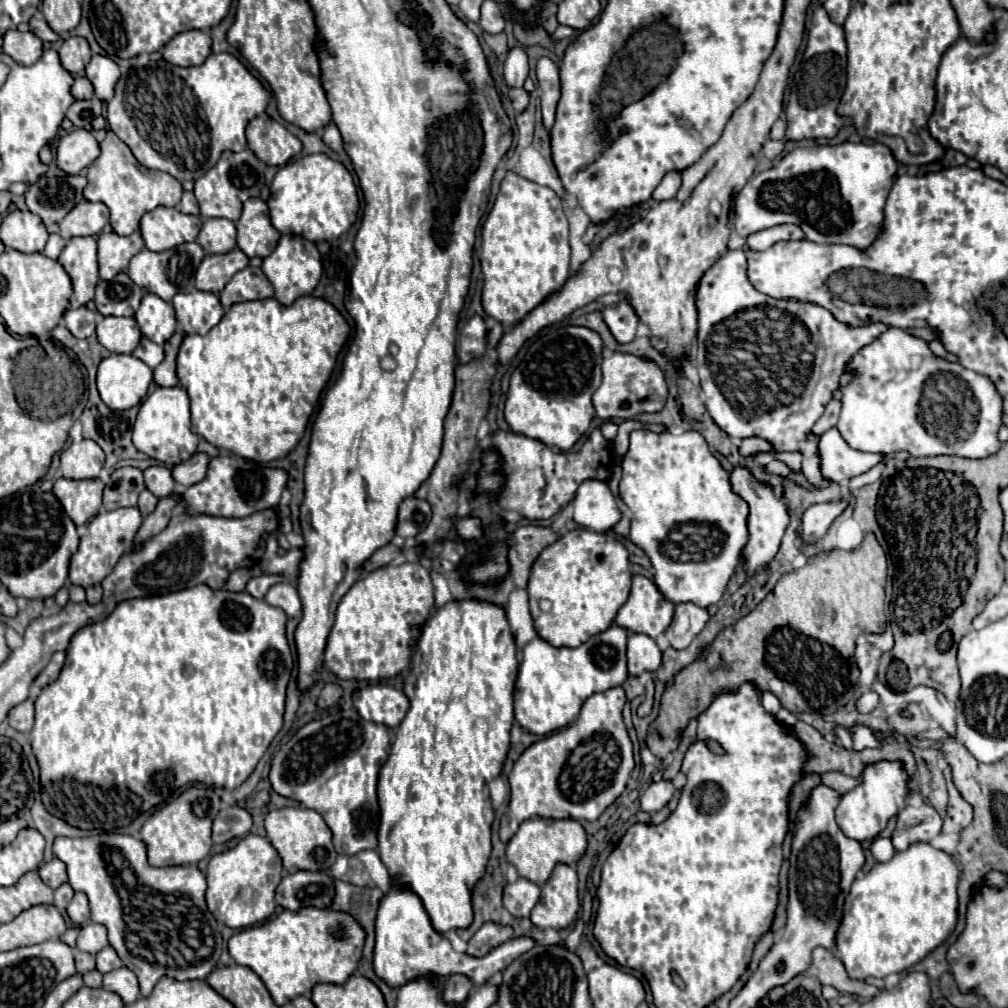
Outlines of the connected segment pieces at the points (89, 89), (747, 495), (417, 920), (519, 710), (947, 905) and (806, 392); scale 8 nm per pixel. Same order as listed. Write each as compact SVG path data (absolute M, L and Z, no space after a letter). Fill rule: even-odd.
M75 77L75 83L71 87L71 95L75 99L91 99L95 95L91 81L87 77Z
M735 467L729 475L729 481L731 481L733 491L749 505L749 517L747 517L749 541L741 551L743 573L745 573L745 579L749 579L751 575L757 575L763 569L767 569L767 565L777 555L779 545L781 545L781 537L789 525L789 515L787 515L787 507L785 507L783 499L775 499L773 491L769 487L761 485L745 467Z
M391 887L391 891L379 903L377 925L375 925L373 969L377 977L383 979L391 989L399 989L417 979L447 979L455 973L469 977L473 985L483 985L491 975L503 971L515 957L523 955L533 945L535 945L533 939L519 937L495 947L485 957L471 957L467 953L457 953L451 947L451 943L433 929L419 897L407 889Z
M615 623L575 649L553 647L541 637L535 637L521 651L515 685L515 721L535 735L547 735L567 727L579 715L579 709L589 695L619 687L629 677L625 657L627 637L629 633Z
M915 843L907 851L895 853L891 861L877 863L863 879L855 879L851 885L851 893L845 901L843 925L839 927L837 949L835 949L839 959L845 963L849 977L883 979L891 973L901 973L913 967L935 947L939 947L949 937L949 933L955 929L957 923L959 875L961 871L951 855L931 847L929 843Z
M735 249L735 251L725 251L705 273L703 273L703 277L699 279L699 285L697 285L697 295L695 295L695 303L697 303L697 311L699 311L699 331L697 331L697 343L699 343L699 347L697 347L697 369L699 369L699 377L701 377L701 389L703 389L703 393L705 393L705 407L707 407L707 411L709 411L709 415L713 417L713 421L727 433L727 435L731 435L731 437L735 437L735 439L745 439L745 437L761 437L761 439L765 439L765 441L769 441L771 443L771 447L773 447L773 451L799 451L801 455L803 455L803 475L807 477L807 481L813 485L813 487L817 487L817 489L825 489L825 487L829 487L831 485L831 481L827 481L823 475L821 475L821 459L819 459L819 437L811 431L813 429L813 425L815 425L815 421L823 415L823 409L825 409L825 405L831 401L831 397L833 397L833 391L837 389L837 385L839 385L839 377L841 377L841 373L845 371L845 365L851 361L851 357L859 351L859 349L863 349L865 345L869 345L869 343L873 343L881 333L885 333L887 331L887 325L883 325L883 323L871 323L871 325L865 325L863 329L847 329L847 325L843 325L843 323L839 323L839 321L835 321L835 317L827 311L827 309L823 309L821 305L813 305L813 303L801 303L801 301L785 301L785 299L773 299L773 297L767 297L767 295L763 295L763 293L759 293L751 283L749 283L749 279L747 279L747 253L745 251L741 251L741 249ZM763 305L767 305L767 307L775 307L775 309L779 309L779 311L785 311L785 313L789 313L789 315L793 315L801 325L805 325L807 327L807 331L809 331L809 337L811 337L811 343L815 345L815 357L811 359L811 369L809 369L809 377L807 377L807 363L803 363L801 359L783 359L783 353L781 353L781 349L779 349L779 343L777 343L777 347L773 347L773 355L769 357L769 355L765 355L763 353L763 349L761 349L761 345L759 345L759 337L757 335L753 335L751 333L751 327L747 325L747 323L743 323L741 321L741 325L737 325L737 313L743 313L743 311L749 311L749 309L757 309L757 307L763 307Z

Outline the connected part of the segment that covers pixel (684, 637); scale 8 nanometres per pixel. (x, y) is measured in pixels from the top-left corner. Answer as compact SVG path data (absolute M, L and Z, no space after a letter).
M691 603L675 605L675 615L669 629L665 631L665 637L673 649L677 651L687 649L691 641L703 631L707 621L709 621L707 609L699 609L697 605Z

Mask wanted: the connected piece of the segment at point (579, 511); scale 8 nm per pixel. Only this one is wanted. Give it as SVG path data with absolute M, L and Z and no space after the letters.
M583 481L573 501L573 519L577 525L607 533L621 521L621 511L603 481Z

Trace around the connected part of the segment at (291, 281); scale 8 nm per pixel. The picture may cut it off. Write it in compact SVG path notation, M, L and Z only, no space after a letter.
M283 235L275 247L275 251L263 259L263 273L275 287L275 299L281 305L291 305L297 297L311 295L317 287L323 267L321 267L321 255L315 247L315 243L299 237L299 235Z

